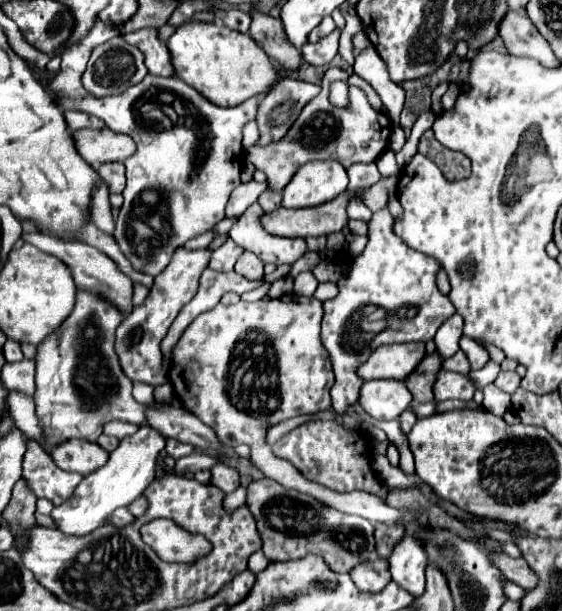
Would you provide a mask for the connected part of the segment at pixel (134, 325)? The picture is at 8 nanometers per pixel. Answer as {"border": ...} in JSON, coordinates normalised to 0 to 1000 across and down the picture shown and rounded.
{"border":[[[329,406],[311,409],[301,435],[276,455],[262,491],[251,501],[240,501],[237,511],[212,530],[205,576],[212,583],[222,615],[233,619],[237,625],[258,625],[269,632],[297,625],[297,606],[286,596],[283,563],[294,553],[304,527],[315,520],[319,507],[347,484],[354,448],[361,445],[361,435],[372,432],[372,422],[375,422],[375,412],[368,406],[347,409],[347,412],[336,412]]]}

